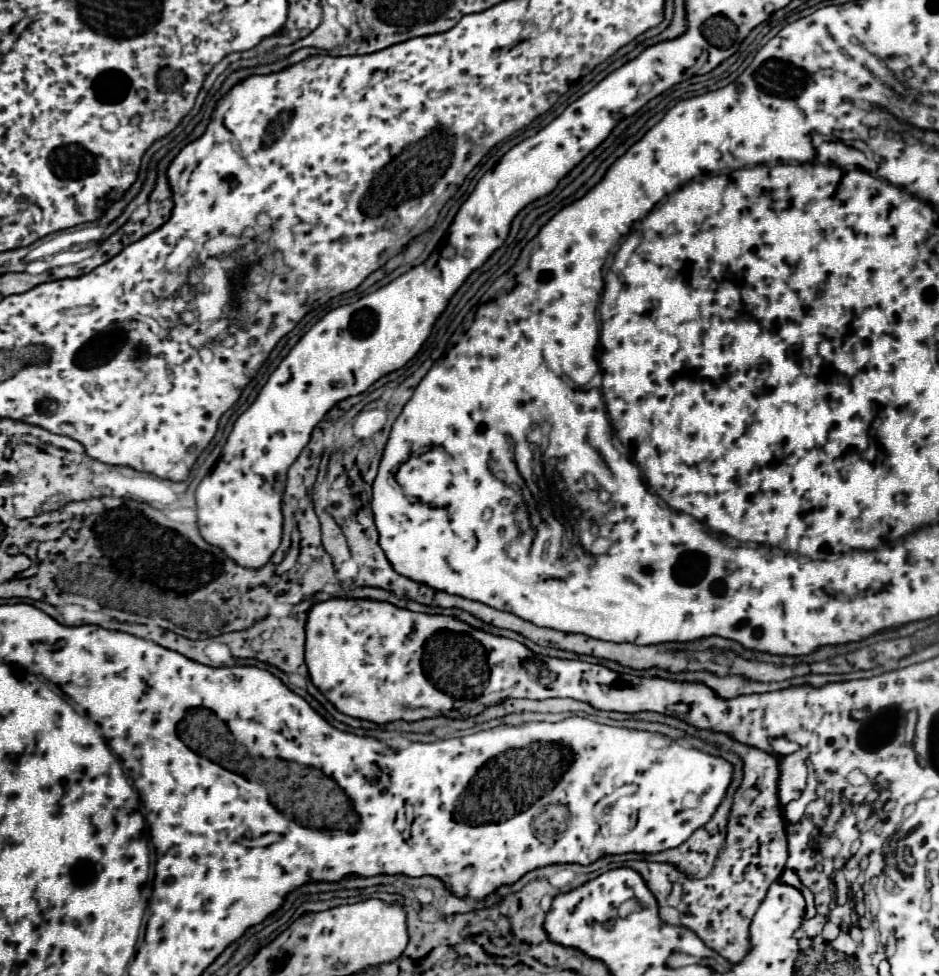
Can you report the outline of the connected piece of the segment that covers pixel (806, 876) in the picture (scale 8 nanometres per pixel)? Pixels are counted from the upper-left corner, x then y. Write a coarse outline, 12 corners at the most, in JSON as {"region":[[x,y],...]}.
{"region":[[822,858],[818,866],[794,866],[802,882],[814,892],[826,892],[830,876]]}

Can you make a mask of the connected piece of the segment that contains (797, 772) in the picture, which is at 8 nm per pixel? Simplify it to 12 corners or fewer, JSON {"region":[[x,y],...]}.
{"region":[[802,748],[784,758],[778,782],[782,804],[800,798],[808,768]]}

